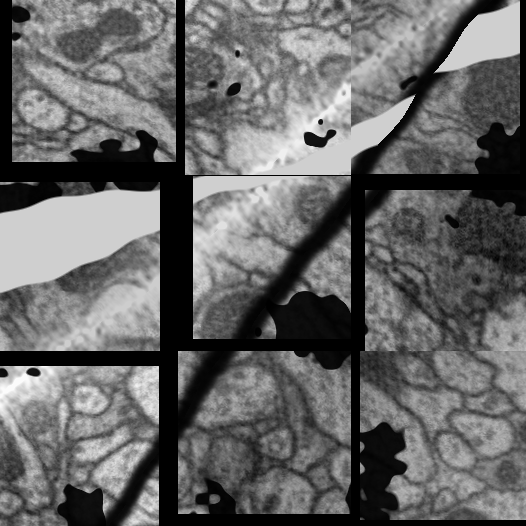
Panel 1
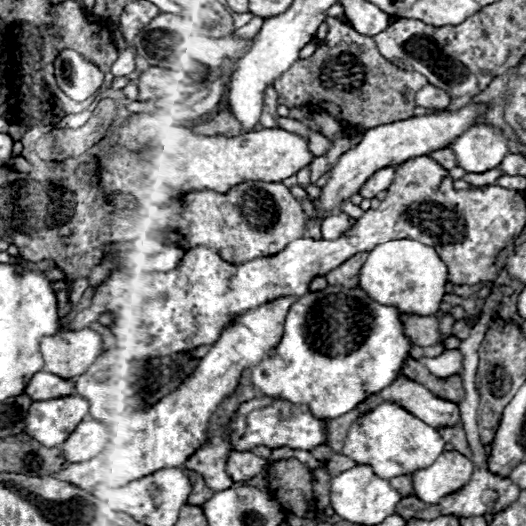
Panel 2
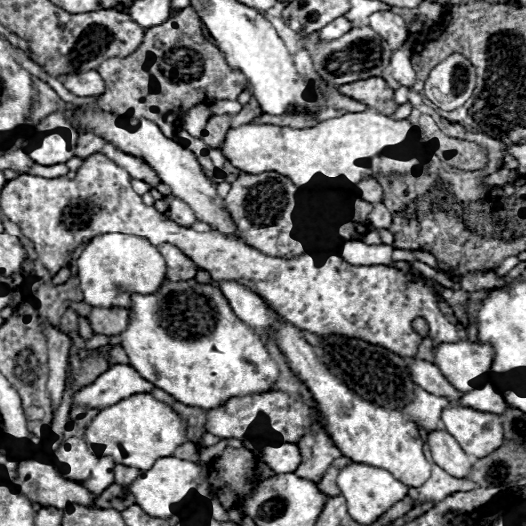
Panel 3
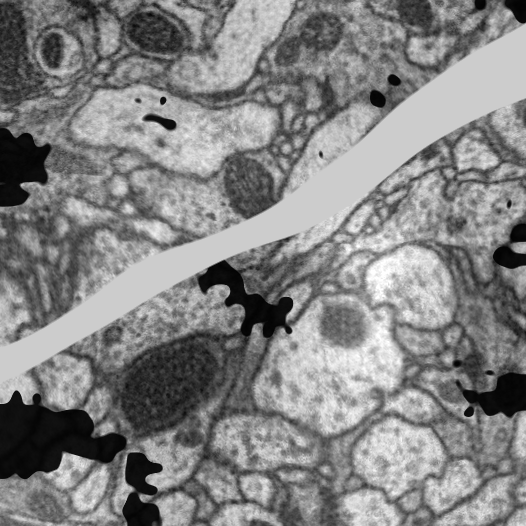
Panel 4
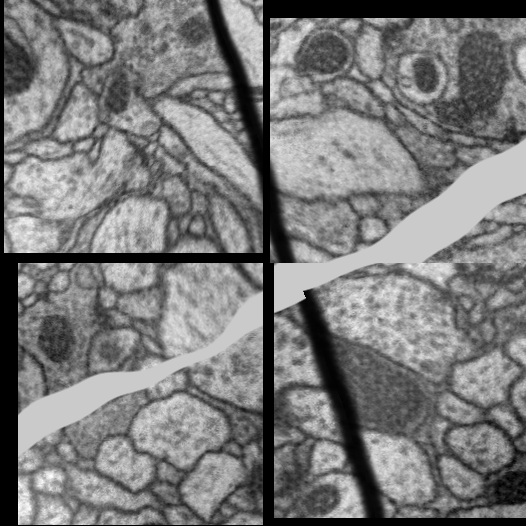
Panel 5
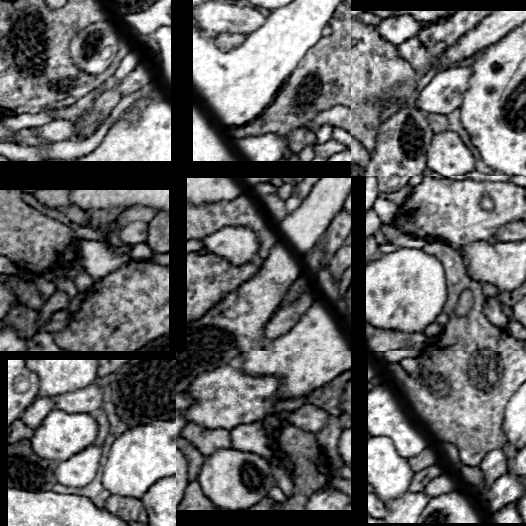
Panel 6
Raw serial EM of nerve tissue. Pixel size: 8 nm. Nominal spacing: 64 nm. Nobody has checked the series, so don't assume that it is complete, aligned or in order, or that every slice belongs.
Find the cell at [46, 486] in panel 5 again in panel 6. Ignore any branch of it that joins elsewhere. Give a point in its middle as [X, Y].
[503, 491]

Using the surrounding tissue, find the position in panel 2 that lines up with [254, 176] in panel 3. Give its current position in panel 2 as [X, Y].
[269, 186]

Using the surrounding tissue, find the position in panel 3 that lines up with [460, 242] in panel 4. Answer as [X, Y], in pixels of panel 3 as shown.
[69, 234]

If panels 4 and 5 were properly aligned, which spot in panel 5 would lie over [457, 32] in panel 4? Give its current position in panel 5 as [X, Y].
[66, 33]

